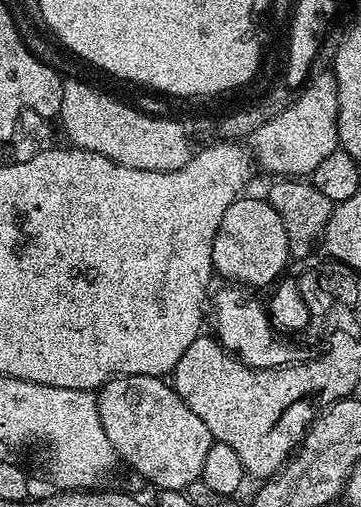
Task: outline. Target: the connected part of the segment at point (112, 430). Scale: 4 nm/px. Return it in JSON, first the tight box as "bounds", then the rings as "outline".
{"bounds":[97,376,213,491],"outline":[[[154,376],[114,377],[97,392],[100,421],[120,461],[130,465],[142,478],[164,490],[184,491],[188,484],[201,478],[204,458],[213,445],[213,437],[202,419],[197,418],[180,399],[173,386]]]}

